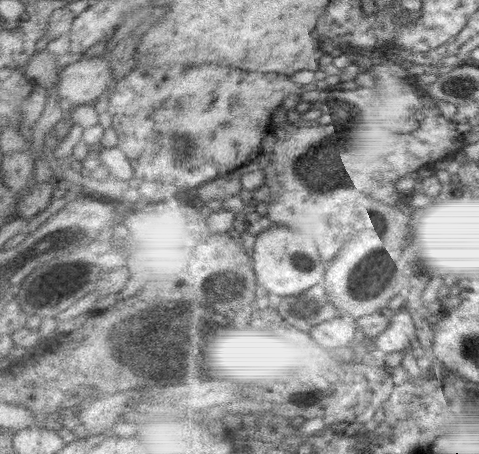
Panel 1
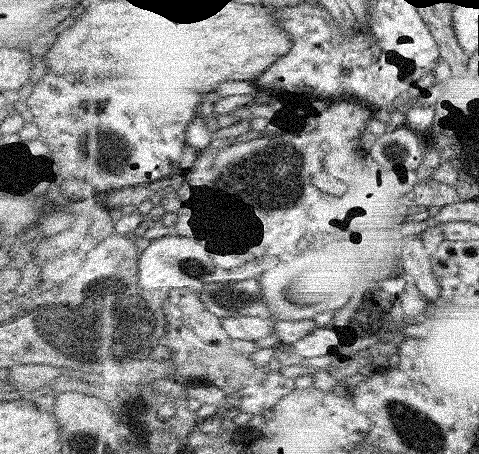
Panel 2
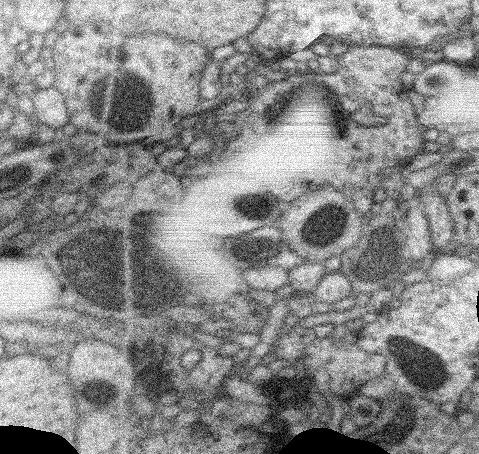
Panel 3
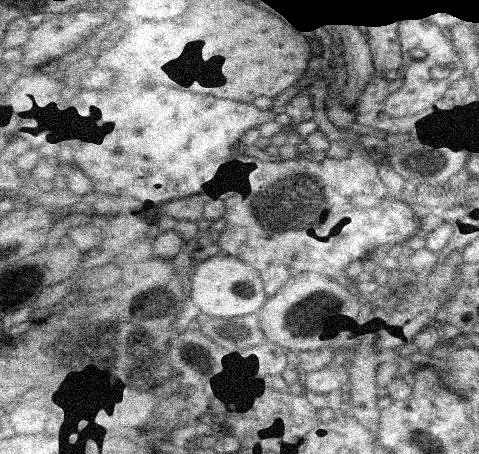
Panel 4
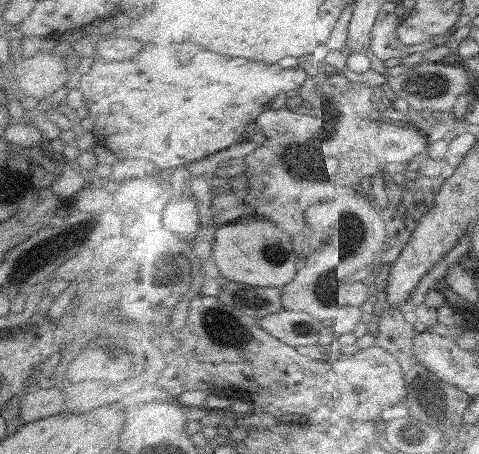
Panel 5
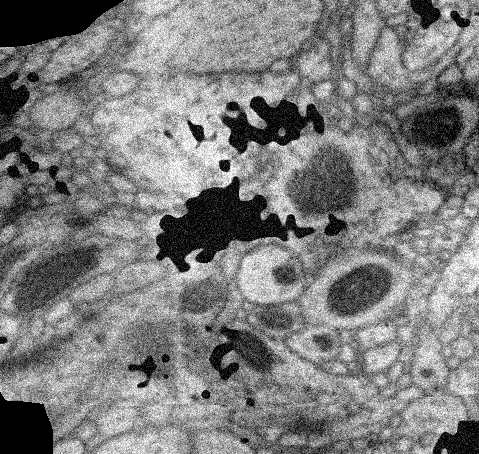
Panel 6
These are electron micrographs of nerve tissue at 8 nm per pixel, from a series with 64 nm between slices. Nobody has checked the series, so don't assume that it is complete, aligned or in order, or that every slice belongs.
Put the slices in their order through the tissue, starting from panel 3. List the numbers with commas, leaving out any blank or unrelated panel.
3, 2, 1, 4, 6, 5

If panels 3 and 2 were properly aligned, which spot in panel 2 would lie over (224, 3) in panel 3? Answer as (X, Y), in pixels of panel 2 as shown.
(212, 48)

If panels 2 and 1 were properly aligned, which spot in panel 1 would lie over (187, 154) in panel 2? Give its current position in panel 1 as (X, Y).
(270, 137)

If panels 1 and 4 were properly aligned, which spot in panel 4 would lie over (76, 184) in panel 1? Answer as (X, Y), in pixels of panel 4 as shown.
(24, 197)

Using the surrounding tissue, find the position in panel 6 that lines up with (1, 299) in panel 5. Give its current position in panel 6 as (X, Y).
(16, 326)

